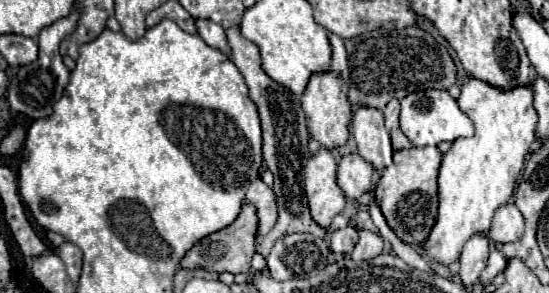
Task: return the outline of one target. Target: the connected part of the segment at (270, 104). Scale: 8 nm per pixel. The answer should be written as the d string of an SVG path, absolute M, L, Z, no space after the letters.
M232 27L226 31L228 35L228 43L232 47L232 63L238 67L238 71L242 73L242 77L246 79L246 85L250 89L250 99L254 101L258 115L260 115L260 123L262 123L262 149L264 149L264 161L268 165L268 169L274 173L274 193L278 197L278 205L280 205L280 217L276 227L260 239L258 243L258 253L266 259L274 241L284 237L286 233L294 233L294 231L304 231L304 233L312 233L316 237L324 237L326 229L316 225L316 221L312 221L310 209L308 209L308 199L304 193L304 165L308 159L308 127L306 127L306 117L304 111L300 107L300 97L290 93L286 87L278 85L276 81L272 81L264 69L262 69L262 61L260 61L260 53L258 47L246 39L242 39L240 29Z

